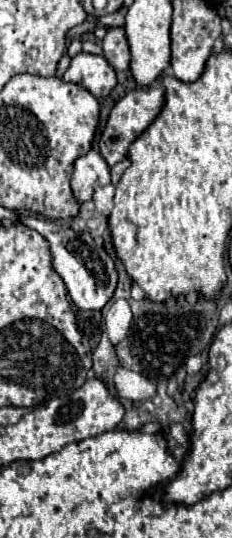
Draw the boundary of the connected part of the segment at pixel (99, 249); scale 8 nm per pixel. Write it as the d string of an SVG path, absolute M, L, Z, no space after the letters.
M19 215L19 223L37 229L49 243L53 253L53 267L63 277L65 287L79 309L103 309L103 305L113 297L117 285L117 271L113 259L105 253L103 245L99 245L89 233L77 233L69 227L61 227L53 221L43 221L29 215Z

